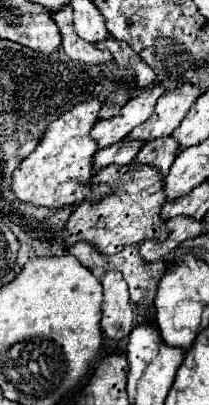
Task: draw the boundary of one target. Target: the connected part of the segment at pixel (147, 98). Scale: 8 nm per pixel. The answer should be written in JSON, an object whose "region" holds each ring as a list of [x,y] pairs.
{"region":[[[153,86],[145,92],[141,92],[139,96],[131,98],[117,116],[109,118],[109,120],[99,120],[93,130],[89,132],[93,140],[97,140],[99,148],[117,144],[119,140],[123,140],[133,128],[137,128],[139,124],[143,124],[155,110],[155,102],[157,98],[163,94],[165,90],[161,86]]]}

